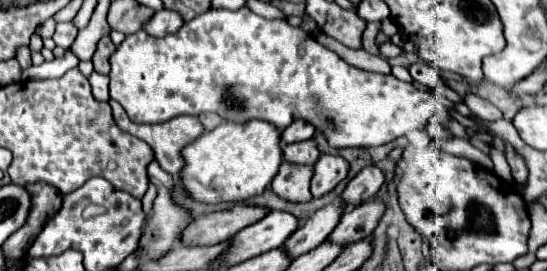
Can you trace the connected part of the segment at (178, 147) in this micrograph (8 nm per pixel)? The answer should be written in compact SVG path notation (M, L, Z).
M109 99L109 105L111 105L111 109L113 109L115 123L117 123L123 131L127 131L127 133L131 133L131 135L143 139L145 143L149 143L151 149L155 151L155 159L157 159L157 163L159 163L167 173L171 173L175 179L179 179L181 169L183 169L183 165L185 165L181 151L183 151L185 145L193 143L199 135L203 135L205 129L203 129L203 125L201 125L201 121L199 121L197 117L191 117L191 115L179 115L179 117L167 121L167 123L157 123L157 125L137 125L137 123L133 123L133 121L127 117L125 109L123 109L117 101Z

